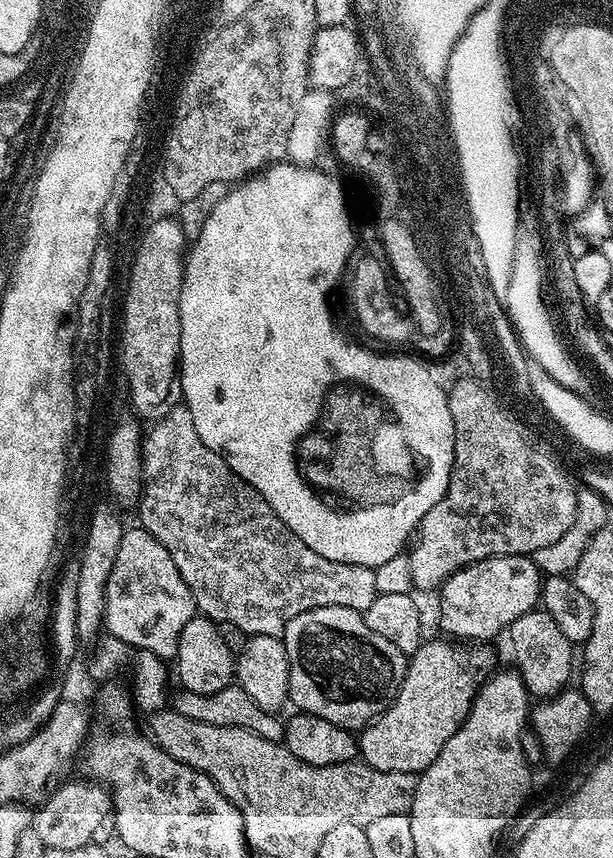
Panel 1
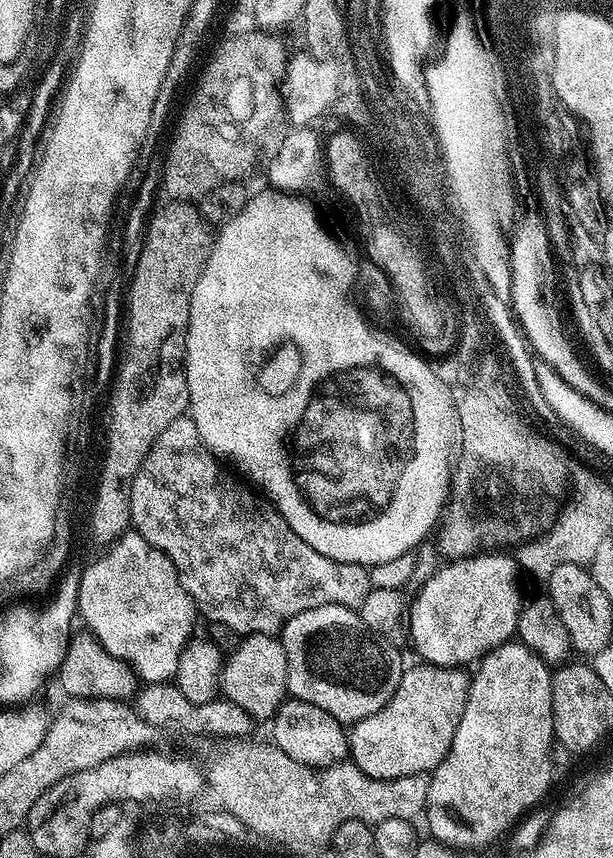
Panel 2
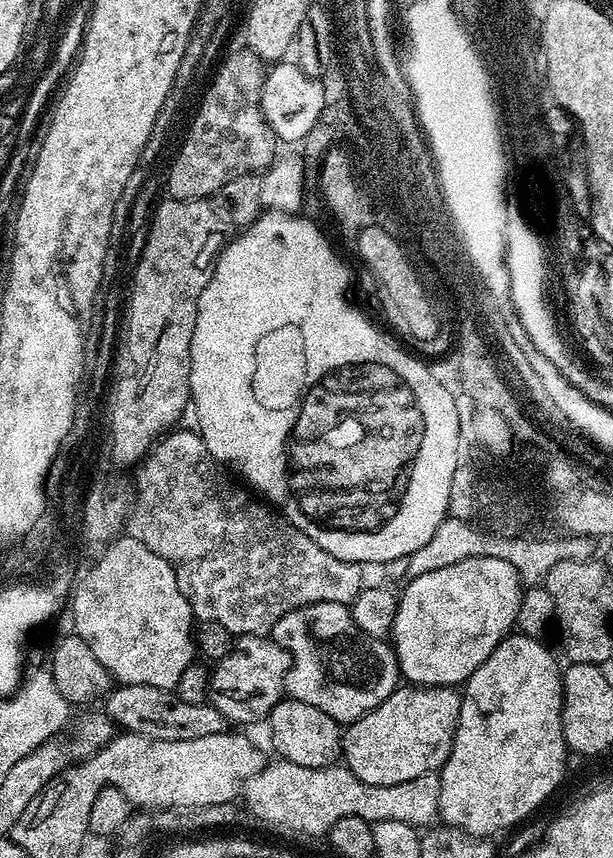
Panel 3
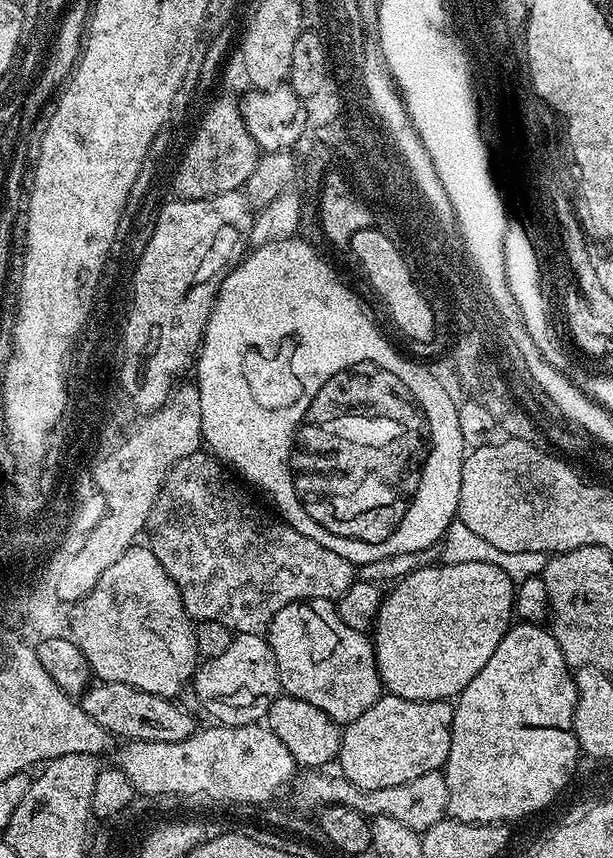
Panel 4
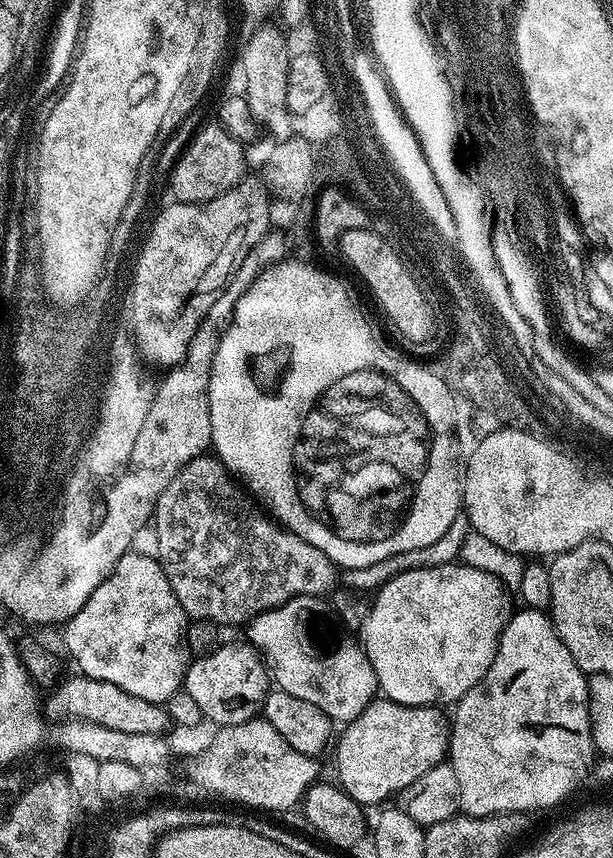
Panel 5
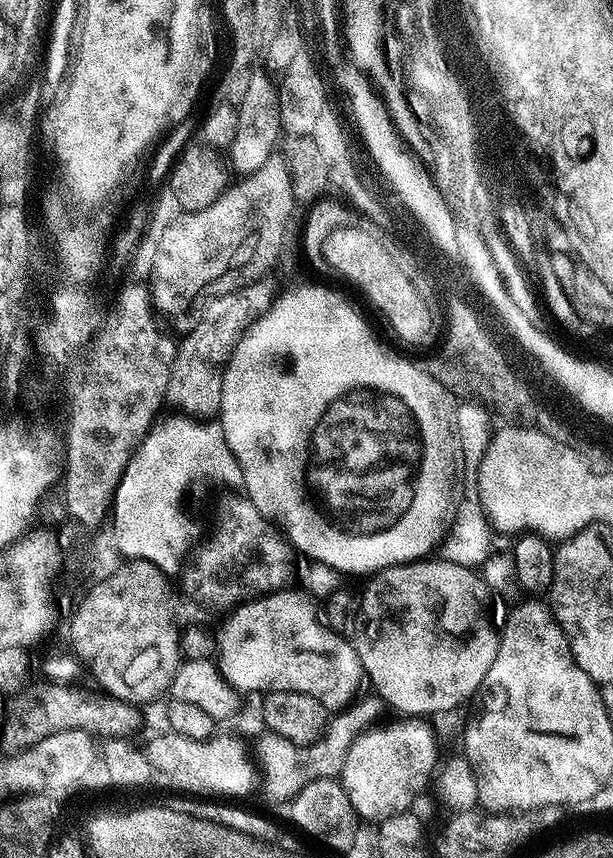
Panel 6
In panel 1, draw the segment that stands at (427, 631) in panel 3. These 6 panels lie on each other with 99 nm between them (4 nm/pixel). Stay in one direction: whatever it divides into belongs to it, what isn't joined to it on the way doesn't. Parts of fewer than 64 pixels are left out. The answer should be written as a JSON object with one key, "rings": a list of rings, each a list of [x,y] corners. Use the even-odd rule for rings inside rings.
{"rings":[[[517,550],[504,552],[500,556],[490,558],[478,566],[474,566],[469,572],[453,580],[449,587],[443,588],[438,597],[440,603],[440,624],[445,628],[449,637],[460,642],[492,642],[499,632],[503,633],[522,614],[533,611],[541,603],[540,595],[544,589],[549,574],[544,567],[539,565],[534,551]]]}

